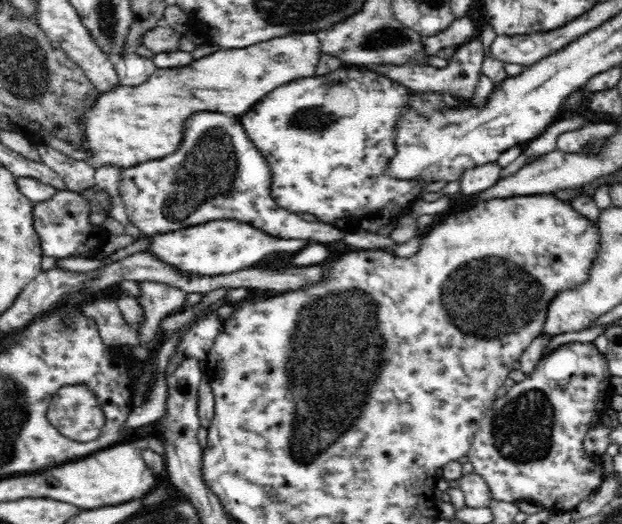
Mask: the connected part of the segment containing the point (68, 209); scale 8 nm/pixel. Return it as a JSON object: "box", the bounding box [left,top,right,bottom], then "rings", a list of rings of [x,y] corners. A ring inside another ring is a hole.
{"box":[33,191,95,259],"rings":[[[57,191],[54,197],[43,203],[37,203],[33,209],[35,231],[41,239],[43,255],[65,259],[65,257],[90,257],[95,253],[92,236],[95,228],[89,224],[90,206],[88,201],[77,192]]]}

